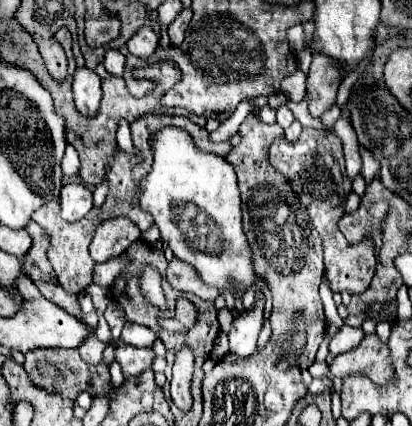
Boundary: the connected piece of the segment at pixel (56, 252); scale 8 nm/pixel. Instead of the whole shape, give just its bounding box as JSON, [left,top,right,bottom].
[32,197,96,294]

